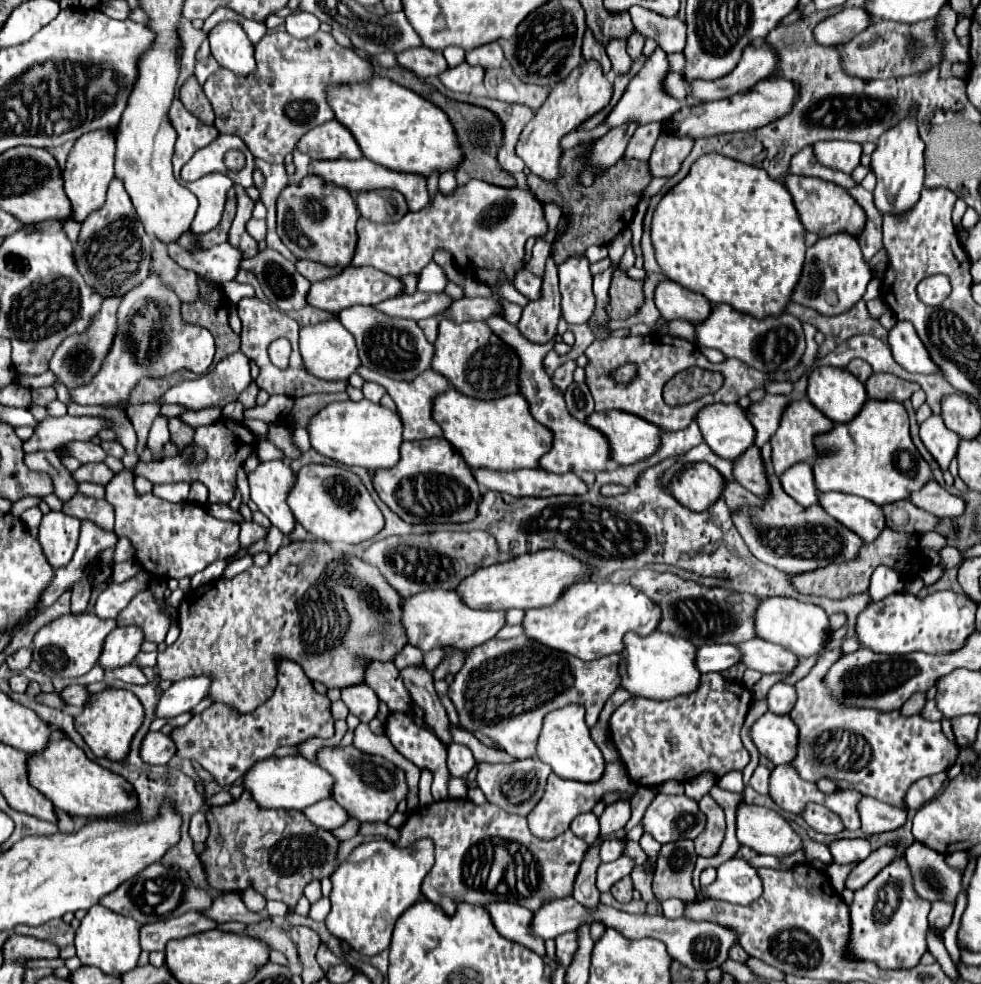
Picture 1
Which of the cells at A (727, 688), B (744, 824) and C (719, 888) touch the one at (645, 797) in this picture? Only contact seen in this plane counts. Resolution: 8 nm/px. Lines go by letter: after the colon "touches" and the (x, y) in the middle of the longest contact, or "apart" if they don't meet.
A: touches (647, 786)
B: apart
C: apart

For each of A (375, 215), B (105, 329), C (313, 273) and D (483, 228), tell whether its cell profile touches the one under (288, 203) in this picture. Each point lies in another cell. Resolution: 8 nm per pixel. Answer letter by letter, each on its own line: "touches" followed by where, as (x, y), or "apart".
A: touches (356, 207)
B: apart
C: touches (320, 262)
D: touches (356, 241)

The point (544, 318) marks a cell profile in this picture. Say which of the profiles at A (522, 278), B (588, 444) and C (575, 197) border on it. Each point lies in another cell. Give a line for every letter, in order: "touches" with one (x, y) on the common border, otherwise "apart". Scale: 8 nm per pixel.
A: touches (539, 291)
B: touches (530, 340)
C: touches (553, 258)

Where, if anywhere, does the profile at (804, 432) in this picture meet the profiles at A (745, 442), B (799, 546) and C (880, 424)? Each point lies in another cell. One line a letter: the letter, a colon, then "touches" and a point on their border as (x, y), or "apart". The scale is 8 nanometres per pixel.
A: apart
B: touches (771, 460)
C: touches (818, 447)

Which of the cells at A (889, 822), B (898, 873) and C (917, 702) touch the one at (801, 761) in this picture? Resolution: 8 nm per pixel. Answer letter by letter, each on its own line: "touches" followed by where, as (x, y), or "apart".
A: touches (884, 802)
B: apart
C: touches (908, 716)

